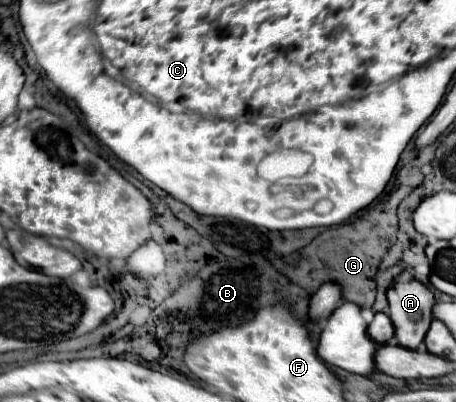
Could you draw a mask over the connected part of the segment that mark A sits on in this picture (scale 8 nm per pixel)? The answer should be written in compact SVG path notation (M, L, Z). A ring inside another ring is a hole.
M396 280L394 286L386 290L386 298L390 302L390 318L392 318L394 328L396 328L398 344L416 350L422 344L422 340L430 328L430 322L432 322L434 294L418 280L408 280L408 282Z

